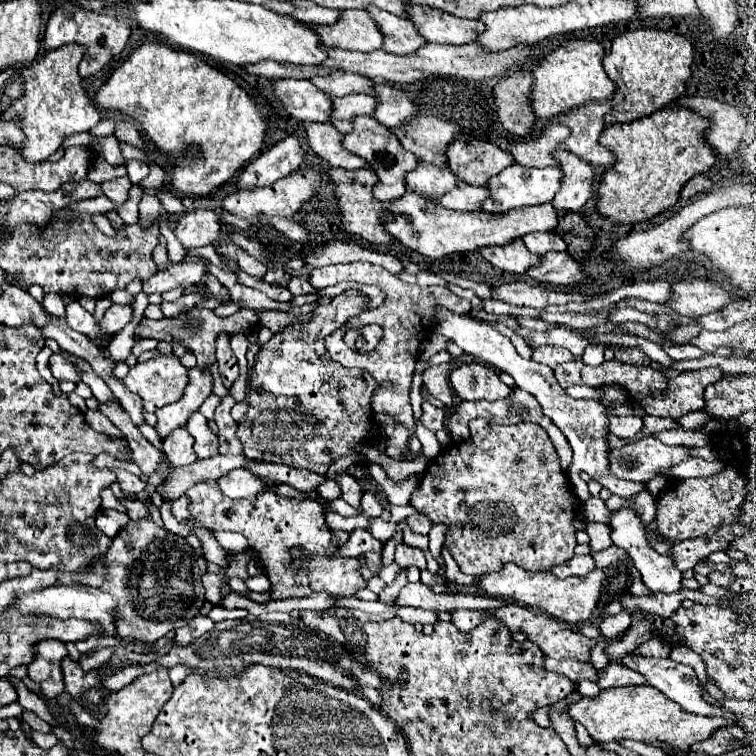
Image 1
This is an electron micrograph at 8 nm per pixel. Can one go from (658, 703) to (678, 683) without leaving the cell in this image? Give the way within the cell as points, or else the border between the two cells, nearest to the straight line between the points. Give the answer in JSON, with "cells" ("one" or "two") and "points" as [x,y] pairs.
{"cells":"two","points":[[646,684],[664,693],[671,701],[676,701],[685,713],[719,716],[734,720]]}

